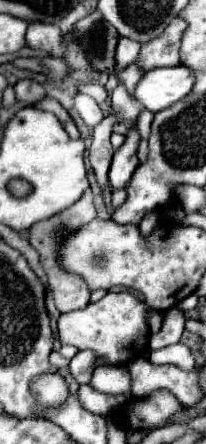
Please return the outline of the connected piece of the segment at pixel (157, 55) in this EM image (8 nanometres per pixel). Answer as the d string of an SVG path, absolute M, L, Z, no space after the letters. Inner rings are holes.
M175 17L175 21L171 21L171 25L167 25L167 29L159 37L147 41L147 45L141 45L137 59L139 69L149 71L155 67L179 65L179 41L185 27L185 21Z

